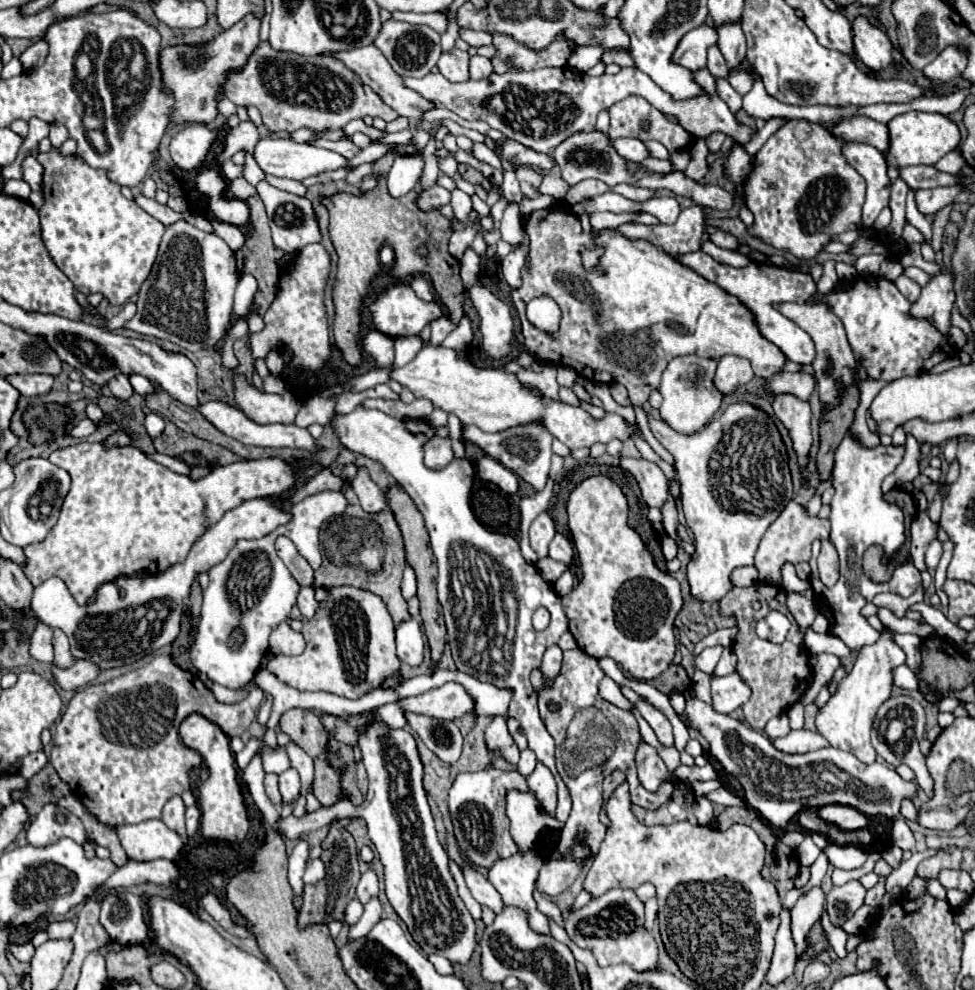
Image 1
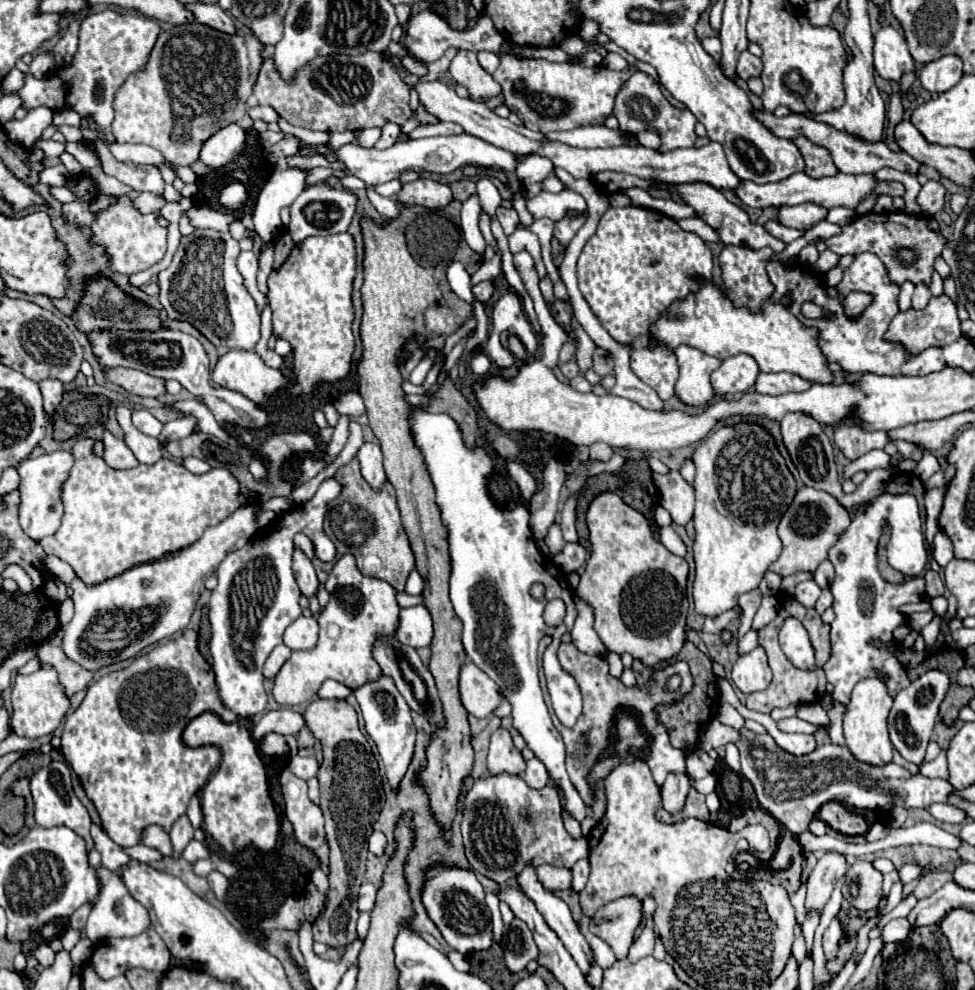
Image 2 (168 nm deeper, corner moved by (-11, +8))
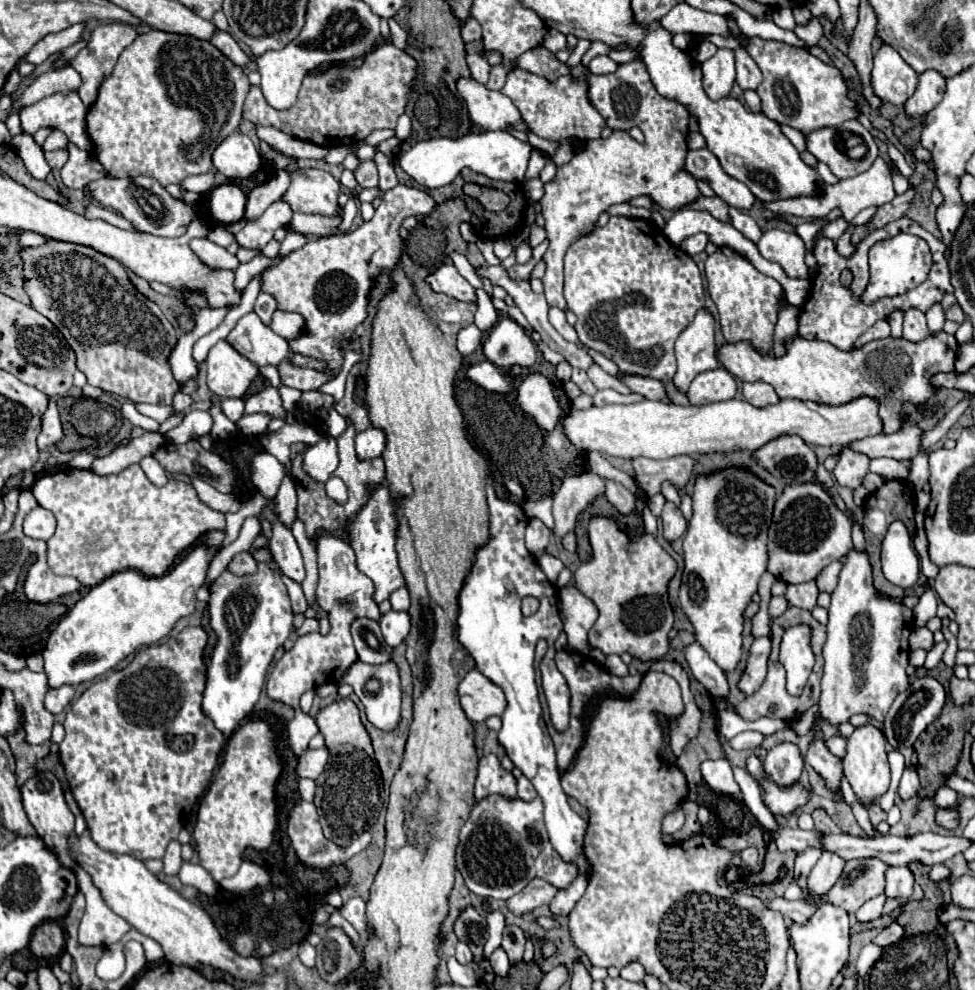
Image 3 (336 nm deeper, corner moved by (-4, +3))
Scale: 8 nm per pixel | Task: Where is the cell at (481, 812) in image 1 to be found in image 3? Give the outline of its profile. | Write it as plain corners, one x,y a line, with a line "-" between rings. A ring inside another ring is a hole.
489,796
477,802
475,808
471,810
469,820
461,828
459,848
457,848
457,870
461,872
467,888
473,894
481,898
501,898
501,900
507,900
517,892
521,892
525,884
529,884
529,880
533,878
543,878
559,890
567,888
577,878
577,868
573,864
563,862
549,842
545,822
543,822
543,802
539,798
531,802
523,802
519,798
509,800
503,796

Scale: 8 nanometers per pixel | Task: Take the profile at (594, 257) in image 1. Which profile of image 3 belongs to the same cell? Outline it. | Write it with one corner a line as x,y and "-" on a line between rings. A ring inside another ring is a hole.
611,216
603,228
595,228
589,236
583,236
569,246
565,254
563,296
567,308
577,316
574,328
581,344
611,358
623,372
649,376
661,382
673,378
677,370
673,344
705,302
702,275
697,264
673,246
651,220
625,216

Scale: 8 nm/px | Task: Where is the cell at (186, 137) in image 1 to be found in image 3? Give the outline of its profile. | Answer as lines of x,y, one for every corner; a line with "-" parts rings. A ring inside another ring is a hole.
231,134
213,152
213,166
231,180
249,178
261,168
261,156
245,134

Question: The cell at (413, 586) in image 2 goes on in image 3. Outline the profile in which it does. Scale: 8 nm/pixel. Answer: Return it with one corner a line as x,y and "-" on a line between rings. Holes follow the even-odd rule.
399,588
399,590
395,590
395,592
391,594
389,602
391,602
391,608
393,608
393,610
397,610
397,612
405,612
405,610
409,608
409,592
407,592
407,588

